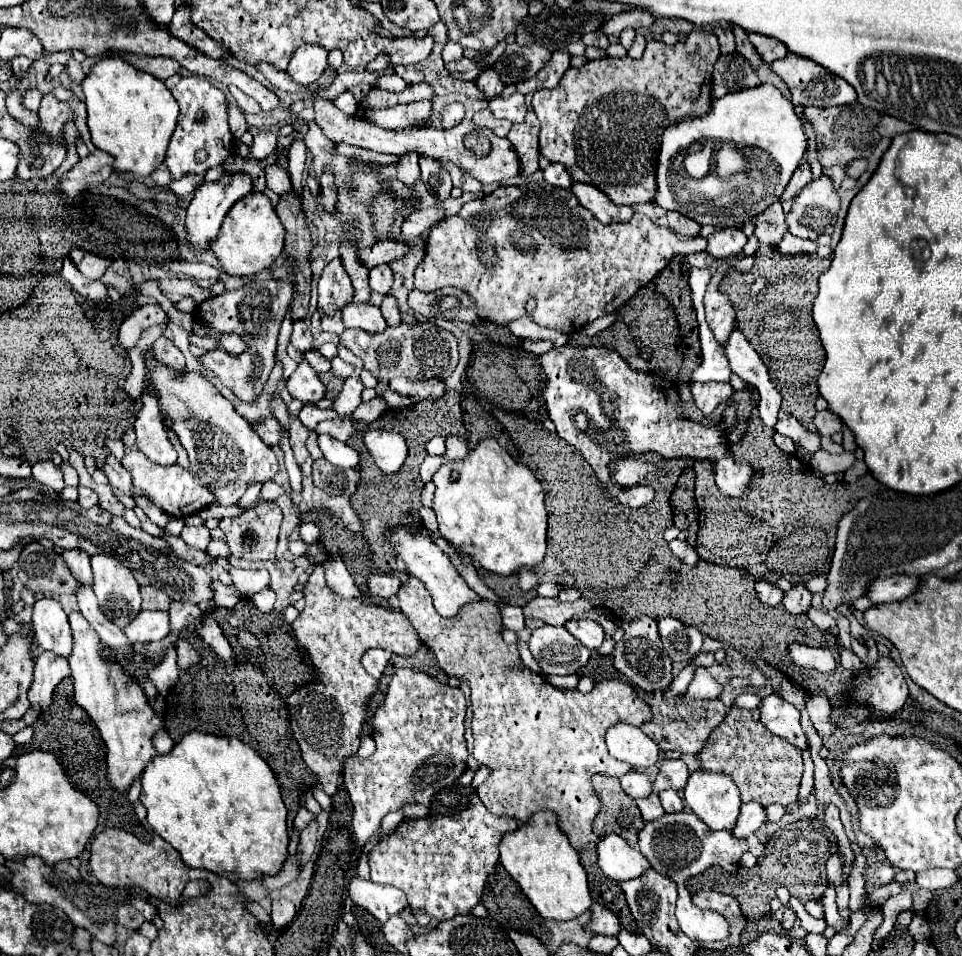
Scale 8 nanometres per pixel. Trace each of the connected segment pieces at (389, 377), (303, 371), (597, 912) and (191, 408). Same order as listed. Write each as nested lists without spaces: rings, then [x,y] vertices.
[[[401,323],[399,327],[387,327],[385,333],[375,335],[363,329],[345,329],[339,343],[351,349],[363,361],[363,369],[377,377],[377,395],[385,389],[393,389],[407,397],[419,395],[421,399],[437,399],[445,391],[445,377],[451,375],[459,359],[455,335],[431,323],[417,323],[413,327]]]
[[[301,361],[293,375],[287,379],[287,389],[293,399],[303,403],[317,403],[325,395],[325,385],[319,381],[317,373],[307,361]]]
[[[593,903],[593,919],[587,925],[595,935],[617,935],[619,931],[619,917],[605,909],[601,903]]]
[[[151,349],[145,351],[145,379],[151,381],[151,387],[157,391],[159,399],[159,413],[161,419],[167,427],[171,427],[185,451],[189,453],[189,469],[195,471],[195,475],[201,479],[201,483],[207,489],[213,489],[213,495],[219,499],[221,505],[235,505],[243,493],[247,491],[249,485],[253,483],[265,483],[277,473],[277,457],[269,445],[265,445],[259,435],[251,429],[251,425],[235,411],[233,403],[225,399],[209,381],[203,373],[199,371],[189,371],[189,369],[173,369],[163,363],[159,363],[153,355]]]

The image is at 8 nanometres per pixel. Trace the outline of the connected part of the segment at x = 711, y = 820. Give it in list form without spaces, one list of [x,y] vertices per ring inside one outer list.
[[[697,769],[685,787],[685,803],[711,829],[731,829],[739,817],[741,797],[725,773]]]

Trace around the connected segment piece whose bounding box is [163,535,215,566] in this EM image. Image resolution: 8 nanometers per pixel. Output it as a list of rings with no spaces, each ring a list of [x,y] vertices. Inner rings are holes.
[[[165,535],[163,539],[167,539],[169,545],[171,545],[171,549],[177,553],[177,557],[181,557],[181,559],[185,559],[185,561],[201,566],[215,561],[215,558],[210,557],[206,551],[201,551],[197,548],[190,547],[189,545],[185,545],[181,537]]]

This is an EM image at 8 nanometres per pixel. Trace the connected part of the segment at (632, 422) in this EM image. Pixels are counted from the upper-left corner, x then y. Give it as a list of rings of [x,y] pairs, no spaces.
[[[553,347],[539,355],[547,383],[543,401],[557,433],[569,445],[579,449],[585,459],[599,459],[593,463],[595,475],[611,487],[611,495],[627,507],[643,507],[653,501],[653,489],[645,485],[619,487],[611,483],[609,465],[621,455],[643,455],[657,451],[665,459],[691,457],[709,459],[715,465],[715,481],[721,493],[741,497],[753,477],[751,465],[729,457],[729,447],[719,427],[703,427],[681,417],[681,403],[673,383],[655,373],[639,373],[609,347]]]

